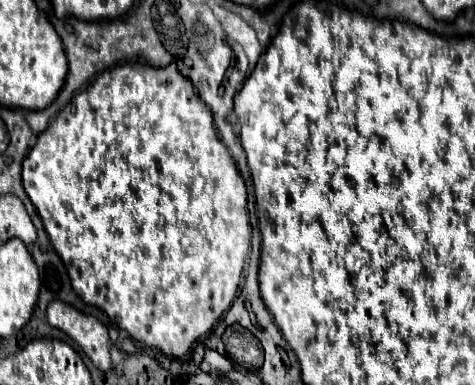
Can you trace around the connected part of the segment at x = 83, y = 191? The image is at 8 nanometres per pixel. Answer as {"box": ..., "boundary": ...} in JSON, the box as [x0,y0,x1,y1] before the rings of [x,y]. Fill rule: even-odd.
{"box":[23,64,251,362],"boundary":[[[119,64],[103,72],[93,84],[73,96],[73,100],[59,112],[59,116],[49,124],[45,132],[39,134],[37,144],[31,148],[29,156],[23,162],[23,188],[37,208],[43,226],[51,238],[53,248],[61,256],[67,274],[71,278],[71,286],[77,296],[91,306],[101,308],[109,318],[119,318],[117,324],[123,328],[133,340],[147,344],[161,354],[189,362],[193,344],[207,334],[215,322],[227,312],[237,298],[237,290],[243,279],[247,254],[251,250],[251,224],[247,212],[247,188],[245,182],[227,150],[227,146],[219,140],[217,130],[213,126],[211,110],[205,102],[195,94],[189,78],[177,72],[173,64],[165,68],[141,66],[141,64]]]}

